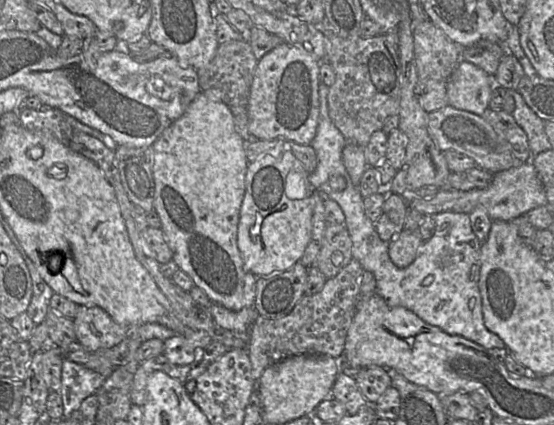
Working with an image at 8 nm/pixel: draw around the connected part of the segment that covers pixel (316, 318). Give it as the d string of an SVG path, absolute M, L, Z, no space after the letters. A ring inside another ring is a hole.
M352 258L335 277L326 280L319 292L304 295L288 315L275 319L258 316L250 329L247 349L254 380L258 382L268 366L296 355L327 355L341 362L363 273L359 261Z

